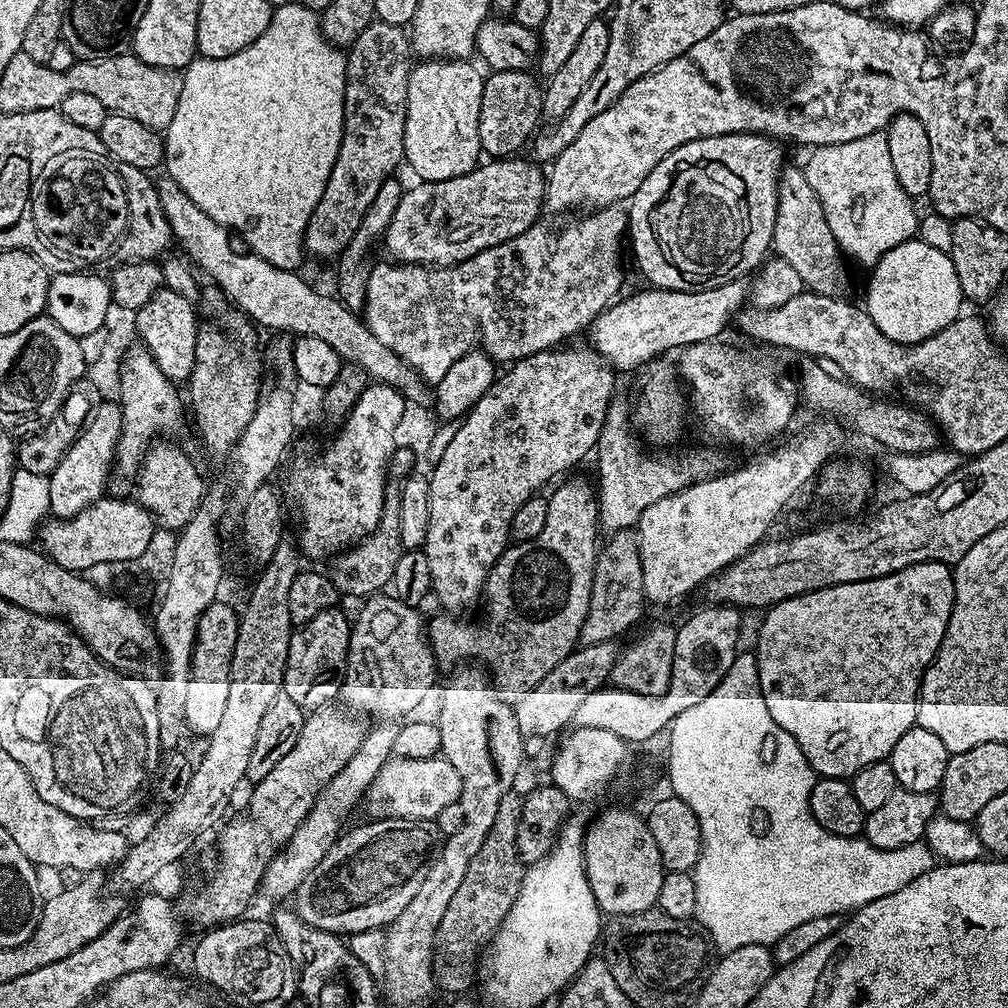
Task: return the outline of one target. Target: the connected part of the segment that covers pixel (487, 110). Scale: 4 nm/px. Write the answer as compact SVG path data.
M528 70L492 72L484 81L482 102L480 103L478 138L480 139L481 149L489 157L508 158L519 153L516 151L528 139L528 143L533 139L534 133L537 131L536 123L541 123L541 112L543 110L542 84L541 81L536 81L530 73L531 71Z

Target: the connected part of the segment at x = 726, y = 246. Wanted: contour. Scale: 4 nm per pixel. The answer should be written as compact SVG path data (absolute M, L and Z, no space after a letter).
M739 132L729 136L698 138L678 146L673 152L666 154L666 158L662 158L662 162L658 162L658 166L654 166L654 170L650 170L650 174L646 174L642 186L638 186L638 190L630 197L626 211L632 252L636 255L637 266L644 271L645 278L649 280L647 283L651 287L669 288L672 292L695 292L698 288L720 288L726 282L739 280L755 273L763 265L772 248L774 222L778 214L780 173L786 167L784 148L785 145L781 141L773 140L771 136L761 136L759 132Z

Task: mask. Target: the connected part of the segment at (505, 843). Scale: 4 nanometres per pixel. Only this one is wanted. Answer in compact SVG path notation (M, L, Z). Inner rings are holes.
M513 790L502 797L498 818L494 818L494 826L490 826L482 850L474 854L474 862L470 862L462 886L458 886L454 898L450 898L450 906L446 906L446 914L442 914L442 922L438 922L432 951L432 976L441 993L467 993L464 991L476 980L476 963L479 960L481 963L482 953L504 923L506 914L510 914L510 906L514 906L520 893L526 865L518 854L518 822L524 805L521 793L518 793Z

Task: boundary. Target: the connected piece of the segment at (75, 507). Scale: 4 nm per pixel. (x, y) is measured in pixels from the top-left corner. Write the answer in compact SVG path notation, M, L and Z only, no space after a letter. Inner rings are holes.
M101 402L96 405L88 423L80 429L80 437L72 443L70 450L58 462L58 466L48 477L50 484L50 508L53 517L68 520L74 514L89 508L105 495L108 475L113 475L116 462L116 447L120 441L122 418L119 403Z

